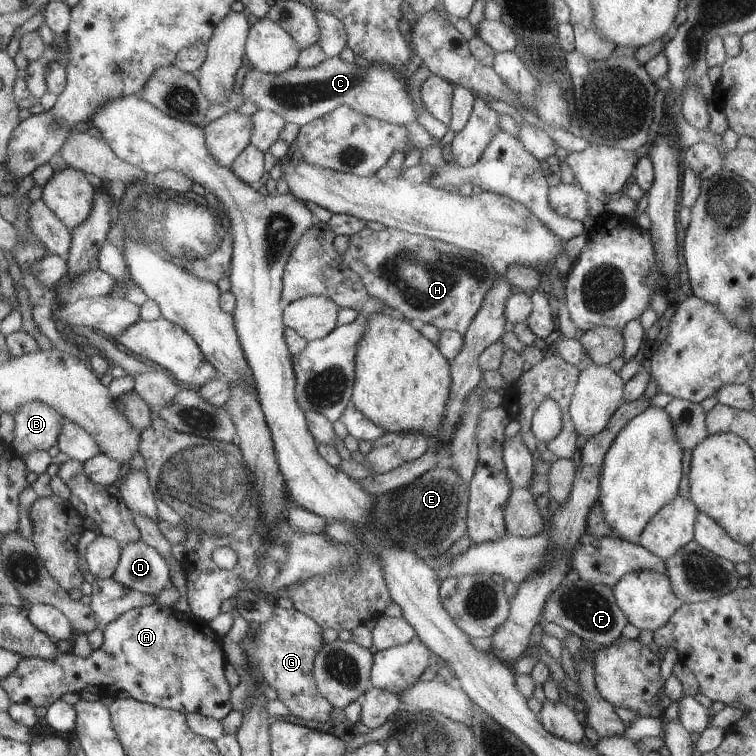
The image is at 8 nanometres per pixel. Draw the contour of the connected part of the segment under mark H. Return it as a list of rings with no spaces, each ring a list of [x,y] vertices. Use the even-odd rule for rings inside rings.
[[[388,227],[382,231],[364,228],[353,234],[350,240],[350,248],[341,257],[360,275],[368,294],[384,301],[394,312],[400,311],[409,321],[422,321],[441,331],[456,331],[463,335],[498,277],[488,257],[424,235],[413,235]]]

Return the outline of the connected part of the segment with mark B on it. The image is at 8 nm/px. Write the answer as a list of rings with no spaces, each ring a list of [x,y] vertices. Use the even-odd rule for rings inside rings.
[[[27,402],[16,409],[14,440],[11,448],[20,456],[35,450],[48,451],[57,443],[66,420],[57,410],[45,402]]]

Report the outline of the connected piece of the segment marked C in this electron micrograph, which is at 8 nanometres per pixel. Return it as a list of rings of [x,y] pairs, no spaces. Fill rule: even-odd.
[[[327,57],[316,66],[292,67],[283,73],[265,73],[252,68],[245,76],[241,93],[245,102],[252,102],[260,109],[271,110],[285,121],[294,122],[300,127],[332,112],[340,105],[349,106],[356,112],[385,123],[407,125],[418,122],[418,116],[405,75],[386,65],[346,62],[340,57]]]

